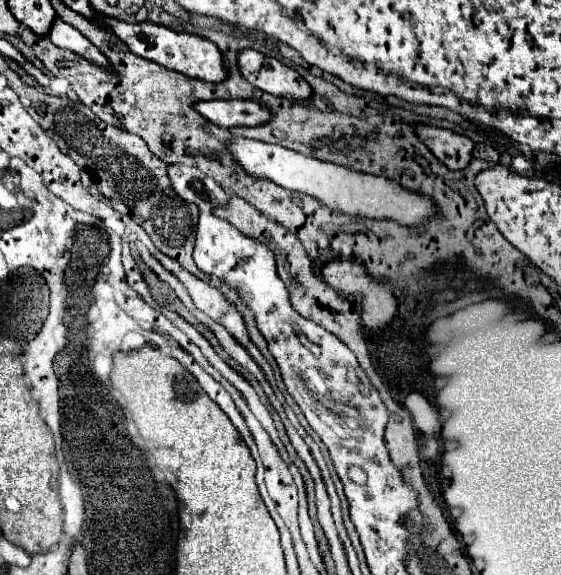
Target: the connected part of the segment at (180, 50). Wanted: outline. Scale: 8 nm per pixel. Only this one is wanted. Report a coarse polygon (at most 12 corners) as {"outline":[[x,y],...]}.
{"outline":[[103,20],[133,54],[203,82],[225,62],[201,36]]}

